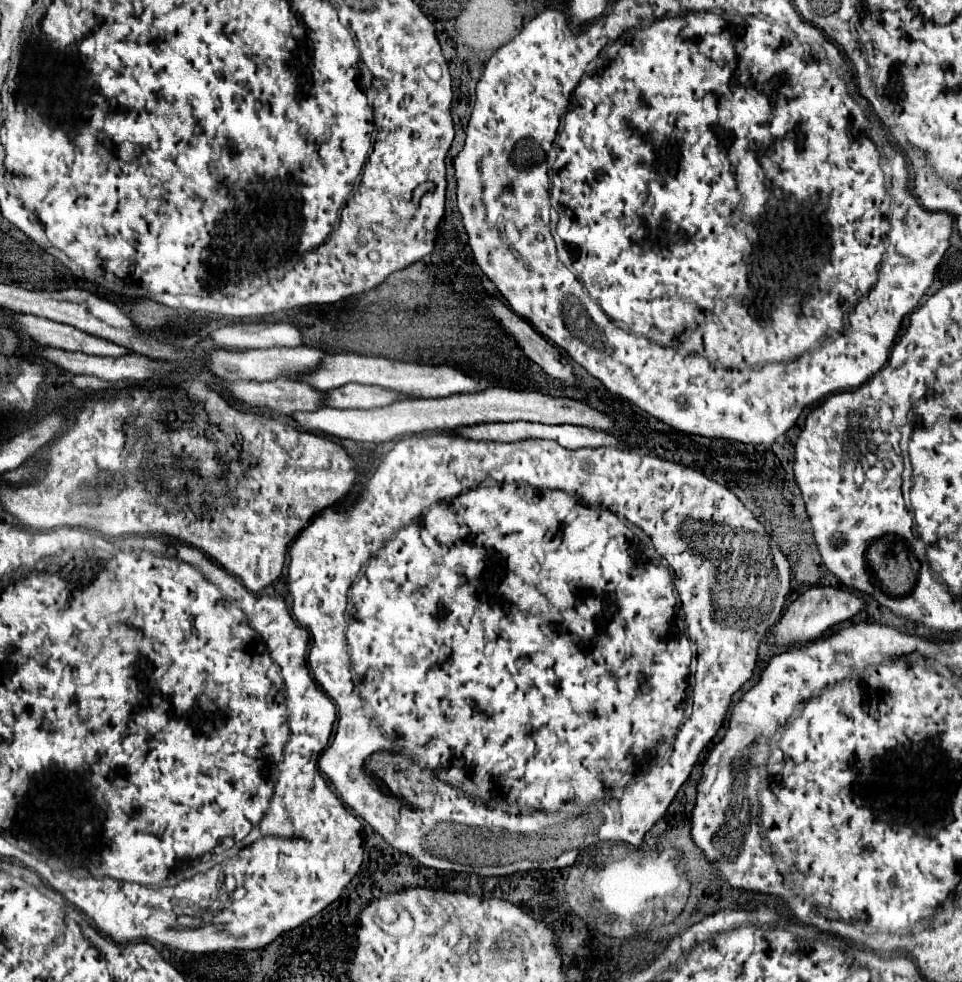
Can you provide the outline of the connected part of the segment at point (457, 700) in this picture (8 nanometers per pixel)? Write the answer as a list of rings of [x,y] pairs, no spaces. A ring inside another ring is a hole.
[[[432,434],[432,436],[404,436],[404,438],[402,438],[402,440],[398,440],[398,444],[396,444],[396,446],[394,446],[394,448],[392,448],[392,450],[390,450],[390,452],[388,452],[388,454],[386,454],[386,458],[384,458],[384,460],[382,460],[382,464],[380,464],[380,466],[378,466],[378,470],[376,470],[376,474],[374,474],[374,476],[372,476],[372,478],[370,478],[370,480],[368,480],[368,484],[366,484],[366,488],[364,488],[364,490],[362,490],[362,496],[360,496],[360,500],[358,500],[358,504],[356,504],[356,508],[354,508],[354,510],[348,510],[348,512],[334,512],[334,510],[324,510],[324,512],[322,512],[322,514],[320,514],[320,516],[316,516],[316,518],[314,518],[314,520],[312,520],[312,522],[310,522],[310,526],[306,526],[306,528],[304,528],[304,530],[302,530],[302,532],[300,532],[300,536],[298,536],[298,538],[296,538],[296,540],[294,540],[294,544],[292,544],[292,546],[290,546],[290,550],[288,550],[288,556],[290,556],[290,564],[288,564],[288,592],[290,592],[290,596],[292,596],[292,614],[294,614],[294,618],[296,618],[296,622],[298,622],[298,624],[300,624],[300,626],[302,626],[302,628],[304,628],[304,630],[308,630],[308,632],[310,632],[310,636],[312,636],[312,646],[310,646],[310,654],[308,654],[308,662],[310,662],[310,668],[312,668],[312,674],[314,674],[314,680],[318,680],[318,684],[320,684],[320,686],[322,686],[322,690],[324,690],[324,692],[326,692],[326,694],[328,694],[328,696],[330,696],[330,698],[332,698],[332,700],[334,700],[334,704],[336,704],[336,708],[338,708],[338,728],[336,728],[336,734],[334,734],[334,740],[332,740],[332,744],[330,744],[330,746],[328,746],[328,748],[326,748],[326,750],[324,750],[324,754],[322,754],[322,758],[320,758],[320,770],[322,770],[322,772],[324,772],[324,774],[326,774],[326,776],[328,776],[328,780],[330,780],[330,782],[332,782],[332,786],[334,786],[334,788],[336,788],[336,792],[338,792],[338,794],[340,794],[340,798],[342,798],[342,802],[344,802],[344,804],[346,804],[346,806],[350,806],[350,808],[352,808],[352,810],[354,810],[354,812],[356,812],[356,816],[360,816],[360,818],[364,818],[364,820],[366,820],[366,822],[368,822],[368,824],[370,824],[370,826],[372,826],[372,828],[374,828],[374,832],[376,832],[376,834],[380,834],[380,836],[382,836],[382,838],[384,838],[384,840],[386,840],[386,842],[388,842],[388,844],[390,844],[390,846],[392,846],[392,848],[396,848],[396,850],[400,850],[400,852],[404,852],[404,854],[406,854],[406,856],[410,856],[410,858],[414,858],[414,860],[416,860],[416,862],[420,862],[420,864],[422,864],[422,866],[428,866],[428,868],[436,868],[436,870],[448,870],[448,872],[466,872],[466,874],[478,874],[478,876],[508,876],[508,874],[514,874],[514,872],[528,872],[528,870],[554,870],[554,868],[564,868],[564,866],[572,866],[572,864],[574,864],[574,862],[576,862],[576,858],[578,858],[578,856],[580,856],[580,852],[582,852],[582,850],[584,850],[584,848],[586,848],[586,846],[590,846],[590,844],[596,844],[596,842],[600,842],[600,840],[624,840],[624,842],[628,842],[628,844],[634,844],[634,846],[638,846],[638,844],[640,844],[640,842],[642,842],[642,838],[644,838],[644,834],[646,834],[646,832],[648,832],[648,830],[650,830],[650,828],[652,828],[652,826],[654,826],[654,824],[656,824],[656,822],[658,822],[658,820],[660,820],[660,818],[662,818],[662,816],[664,816],[664,814],[666,814],[666,810],[668,810],[668,806],[670,806],[670,804],[672,804],[672,800],[674,800],[674,796],[676,796],[676,792],[678,792],[678,790],[680,790],[680,786],[682,786],[682,784],[684,784],[684,782],[686,782],[686,780],[688,780],[688,776],[690,776],[690,770],[692,770],[692,766],[694,766],[694,764],[696,764],[696,760],[698,760],[698,756],[700,756],[700,752],[702,752],[702,748],[704,748],[704,746],[706,746],[706,744],[708,744],[708,742],[710,742],[710,740],[712,740],[712,738],[714,738],[714,734],[716,734],[716,732],[718,732],[718,728],[720,728],[720,726],[722,726],[722,720],[724,720],[724,716],[726,716],[726,710],[728,710],[728,704],[730,704],[730,700],[732,700],[732,694],[734,694],[734,692],[738,692],[738,690],[740,690],[740,688],[742,688],[742,686],[744,686],[744,684],[746,684],[746,682],[748,682],[748,680],[750,680],[750,678],[752,678],[752,672],[754,672],[754,666],[756,666],[756,660],[758,660],[758,646],[760,646],[760,644],[762,644],[762,642],[764,642],[764,638],[766,638],[766,636],[768,636],[768,632],[770,632],[770,628],[772,628],[772,626],[774,626],[774,624],[776,624],[776,622],[778,622],[778,620],[780,620],[780,614],[782,614],[782,610],[784,610],[784,602],[786,602],[786,596],[788,596],[788,592],[790,592],[790,580],[792,580],[792,568],[790,568],[790,562],[788,562],[788,556],[786,556],[786,554],[784,554],[784,552],[782,552],[782,550],[778,550],[778,546],[776,546],[776,544],[774,544],[774,542],[772,542],[772,536],[770,536],[770,534],[768,534],[768,532],[766,532],[766,528],[764,528],[764,526],[762,526],[762,524],[760,524],[760,522],[758,522],[758,520],[756,520],[756,516],[754,516],[754,514],[752,514],[752,512],[750,512],[750,510],[748,510],[748,508],[746,508],[746,506],[744,506],[744,504],[742,504],[742,502],[740,502],[740,500],[738,500],[738,498],[736,498],[736,496],[734,496],[734,492],[730,492],[730,490],[728,490],[728,488],[726,488],[726,486],[720,486],[720,484],[716,484],[716,482],[714,482],[714,480],[708,480],[708,478],[706,478],[706,476],[704,476],[704,474],[702,474],[702,472],[698,472],[698,470],[694,470],[694,468],[686,468],[686,466],[680,466],[680,464],[674,464],[674,462],[668,462],[668,460],[664,460],[664,458],[658,458],[658,456],[650,456],[650,454],[642,454],[642,452],[636,452],[636,450],[634,450],[634,452],[632,452],[632,450],[618,450],[618,448],[578,448],[578,450],[568,450],[568,448],[562,448],[562,446],[560,446],[560,444],[556,444],[556,442],[552,442],[552,440],[522,440],[522,442],[512,442],[512,444],[500,444],[500,442],[482,442],[482,444],[480,444],[480,442],[470,442],[470,440],[462,440],[462,438],[456,438],[456,436],[448,436],[448,434]],[[638,533],[644,533],[644,534],[646,534],[646,536],[650,536],[650,538],[649,538],[649,541],[645,541],[645,542],[650,542],[650,543],[645,543],[645,544],[644,544],[644,543],[642,543],[642,538],[638,538]],[[714,606],[722,606],[722,618],[718,618],[718,614],[714,614]],[[446,666],[450,666],[450,682],[446,682]],[[446,684],[450,684],[450,690],[446,690],[446,694],[444,694],[444,696],[442,696],[442,692],[444,692],[444,686],[446,686]],[[393,744],[394,744],[394,746],[396,746],[396,748],[394,748],[394,752],[396,752],[396,754],[404,754],[404,756],[410,756],[410,758],[412,758],[412,760],[414,760],[414,762],[418,762],[418,764],[424,764],[424,766],[428,766],[428,768],[430,768],[430,769],[429,769],[429,770],[430,770],[430,772],[432,772],[432,774],[434,774],[434,776],[436,776],[436,780],[434,780],[434,784],[436,784],[436,786],[434,786],[434,790],[432,790],[432,792],[433,792],[433,791],[434,791],[434,792],[436,792],[436,798],[434,798],[434,802],[432,802],[432,806],[428,806],[428,808],[412,808],[412,806],[410,806],[410,804],[409,804],[409,803],[408,803],[408,802],[407,802],[407,801],[406,801],[406,800],[402,800],[402,798],[394,798],[394,796],[392,796],[392,794],[388,794],[388,790],[386,790],[386,786],[380,786],[380,782],[378,782],[378,780],[372,780],[372,776],[370,776],[370,774],[368,774],[368,772],[366,772],[366,770],[364,770],[364,760],[366,760],[366,758],[368,758],[368,756],[370,756],[370,754],[374,754],[374,752],[378,752],[378,751],[384,751],[384,750],[388,750],[388,752],[390,752],[390,750],[391,750],[391,749],[392,749],[392,748],[393,748]],[[452,786],[454,786],[454,788],[458,788],[458,790],[462,790],[462,794],[466,794],[466,796],[472,796],[472,798],[466,798],[466,796],[456,796],[456,794],[454,794],[454,792],[452,792]],[[500,798],[502,798],[502,800],[504,800],[504,802],[506,802],[506,804],[508,804],[508,806],[510,806],[510,808],[516,808],[516,810],[520,810],[520,812],[522,812],[522,810],[530,810],[530,812],[536,812],[536,814],[526,814],[526,816],[524,816],[524,814],[508,814],[508,812],[506,812],[506,810],[500,810],[500,808],[490,808],[490,806],[486,806],[486,804],[490,804],[490,802],[496,802],[496,800],[500,800]],[[586,806],[600,806],[600,808],[598,808],[598,810],[596,810],[596,812],[586,812]],[[570,810],[582,810],[582,814],[580,814],[580,816],[572,816],[572,818],[564,818],[564,816],[560,816],[560,814],[570,814]]]

